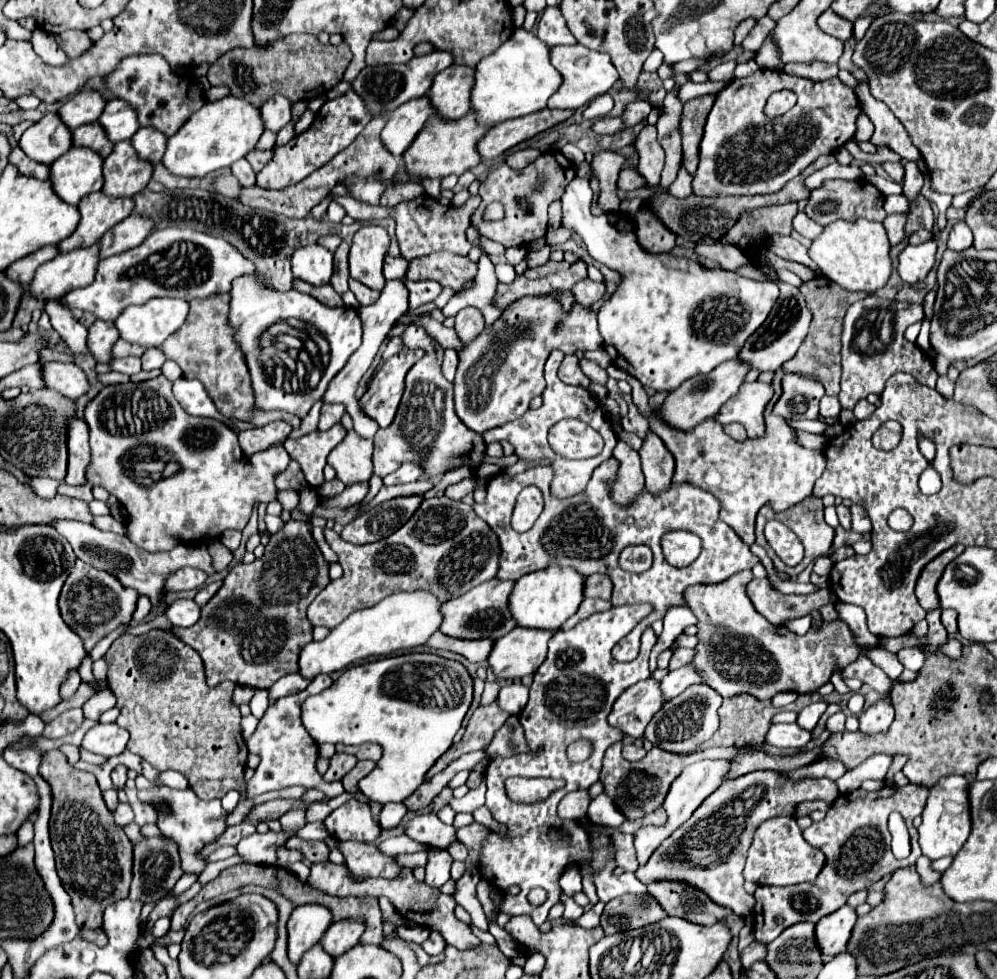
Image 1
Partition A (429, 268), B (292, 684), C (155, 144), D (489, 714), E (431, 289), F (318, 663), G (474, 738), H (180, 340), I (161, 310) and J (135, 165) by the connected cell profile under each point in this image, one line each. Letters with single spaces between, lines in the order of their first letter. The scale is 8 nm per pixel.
A
B
C
D G
E
F
H
I
J

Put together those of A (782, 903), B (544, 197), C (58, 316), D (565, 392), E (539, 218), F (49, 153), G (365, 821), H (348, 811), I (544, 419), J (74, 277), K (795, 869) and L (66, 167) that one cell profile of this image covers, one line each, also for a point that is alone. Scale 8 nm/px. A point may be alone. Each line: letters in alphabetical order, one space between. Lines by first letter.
A
B E
C
D I
F
G H
J
K
L

